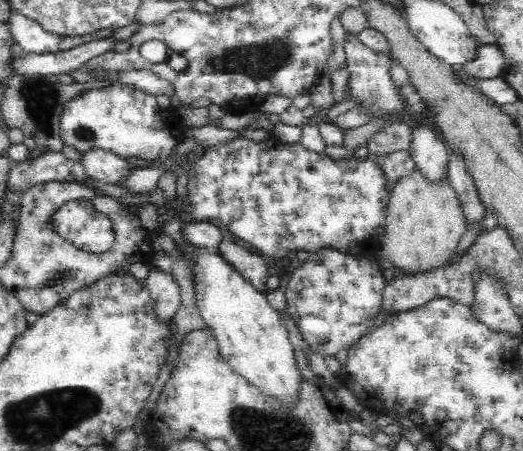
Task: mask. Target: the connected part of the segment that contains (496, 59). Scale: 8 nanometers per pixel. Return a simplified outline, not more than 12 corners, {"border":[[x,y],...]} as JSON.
{"border":[[497,44],[479,45],[463,71],[476,79],[502,76],[505,58]]}

